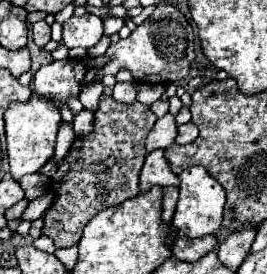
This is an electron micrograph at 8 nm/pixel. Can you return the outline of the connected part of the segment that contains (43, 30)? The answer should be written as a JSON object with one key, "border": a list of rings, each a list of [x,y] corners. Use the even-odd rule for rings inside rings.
{"border":[[[44,20],[32,24],[32,40],[34,40],[34,44],[40,46],[40,48],[50,40],[50,26],[48,26]]]}

